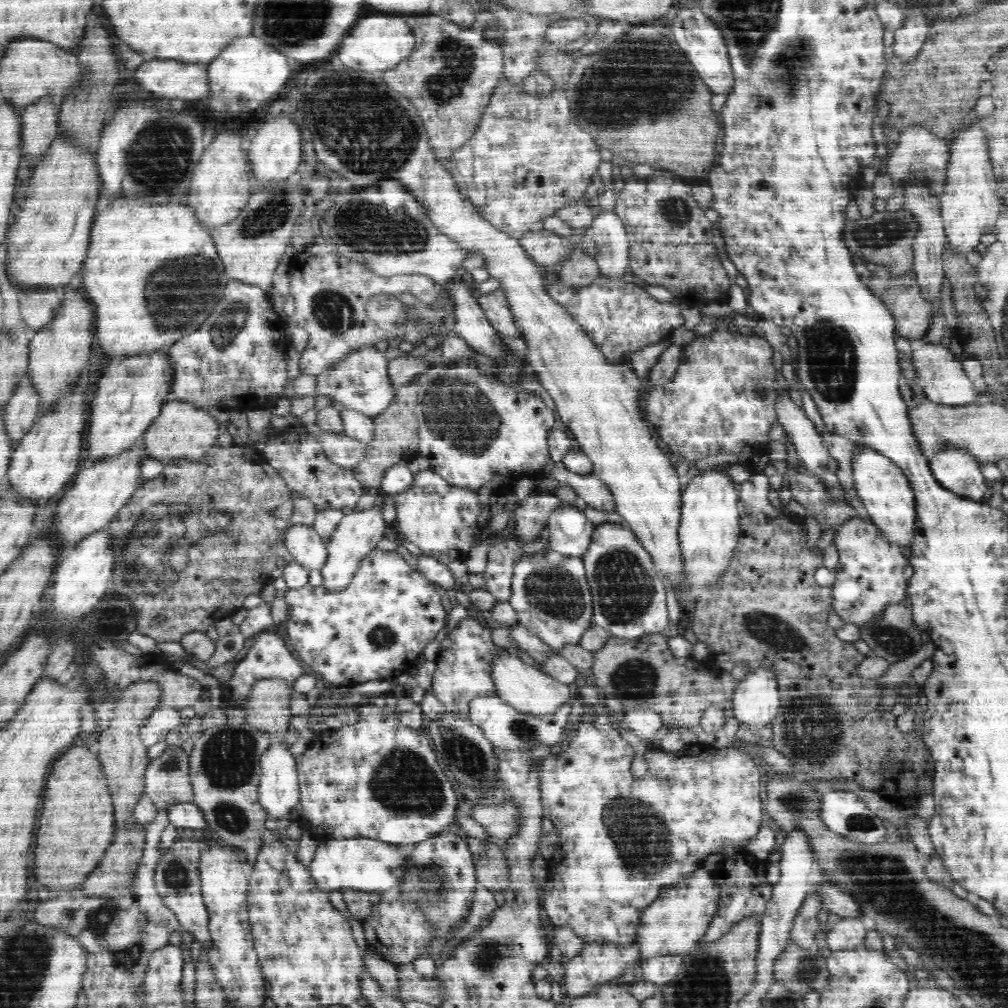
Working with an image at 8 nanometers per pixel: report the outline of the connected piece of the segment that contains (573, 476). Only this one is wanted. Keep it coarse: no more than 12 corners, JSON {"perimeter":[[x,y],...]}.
{"perimeter":[[554,461],[546,474],[570,485],[593,509],[616,512],[613,494],[598,475],[570,472]]}

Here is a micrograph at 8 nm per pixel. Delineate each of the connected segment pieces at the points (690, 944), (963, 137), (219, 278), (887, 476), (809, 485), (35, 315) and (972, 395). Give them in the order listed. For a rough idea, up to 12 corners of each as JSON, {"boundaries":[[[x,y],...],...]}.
{"boundaries":[[[711,867],[642,912],[640,960],[690,954],[720,902]],[[986,132],[950,144],[941,217],[958,255],[995,230],[1002,202]],[[180,202],[97,213],[79,275],[114,359],[199,327],[230,277]],[[855,446],[853,484],[886,541],[911,546],[915,496],[892,459]],[[810,472],[790,476],[791,498],[812,511],[822,533],[858,516]],[[10,282],[21,320],[39,330],[55,316],[62,288]],[[940,343],[911,357],[927,400],[957,407],[980,396]]]}

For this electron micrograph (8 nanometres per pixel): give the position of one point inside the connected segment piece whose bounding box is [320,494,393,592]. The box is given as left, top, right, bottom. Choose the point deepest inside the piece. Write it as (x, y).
(359, 532)

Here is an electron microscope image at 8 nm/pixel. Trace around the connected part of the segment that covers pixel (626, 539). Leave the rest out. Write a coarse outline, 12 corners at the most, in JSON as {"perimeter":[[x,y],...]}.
{"perimeter":[[627,525],[581,557],[593,624],[619,639],[672,630],[652,556]]}

